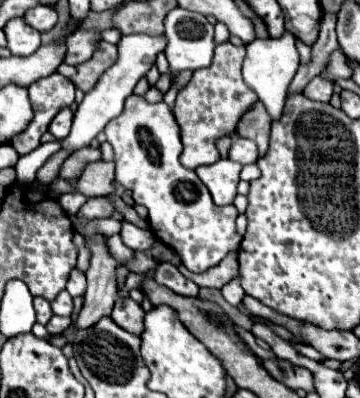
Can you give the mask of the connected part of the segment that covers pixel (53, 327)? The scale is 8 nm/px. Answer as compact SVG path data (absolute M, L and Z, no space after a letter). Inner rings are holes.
M53 315L46 325L46 328L50 335L59 335L69 327L71 322L72 320L70 317L68 318Z

